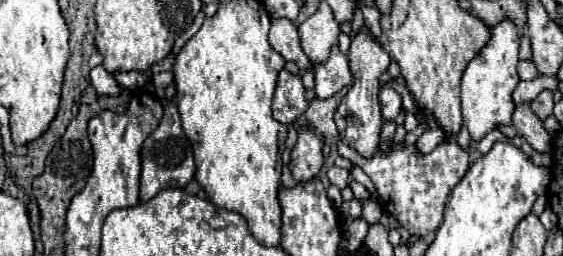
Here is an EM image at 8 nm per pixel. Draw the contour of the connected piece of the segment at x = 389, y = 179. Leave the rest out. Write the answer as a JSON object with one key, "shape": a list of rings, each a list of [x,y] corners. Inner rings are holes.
{"shape":[[[387,139],[379,143],[379,149],[371,159],[359,155],[355,149],[351,149],[341,141],[337,149],[339,149],[339,155],[351,159],[351,163],[361,167],[365,175],[373,181],[379,193],[381,209],[393,215],[401,227],[405,227],[411,235],[417,235],[417,237],[433,235],[439,229],[443,221],[443,207],[449,199],[451,187],[469,169],[469,151],[459,147],[455,141],[439,143],[431,153],[421,153],[417,149],[417,143],[393,145],[393,139]]]}

